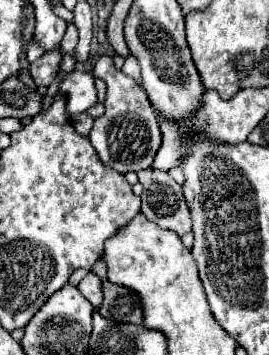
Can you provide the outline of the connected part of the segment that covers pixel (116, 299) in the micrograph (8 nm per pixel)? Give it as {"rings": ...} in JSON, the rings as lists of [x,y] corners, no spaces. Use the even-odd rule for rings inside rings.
{"rings":[[[104,259],[96,261],[90,271],[96,273],[102,279],[104,301],[102,301],[98,311],[106,319],[120,321],[120,323],[142,323],[144,321],[142,301],[140,301],[138,293],[134,293],[132,289],[126,289],[122,285],[110,283],[108,277],[106,277],[106,261]]]}

